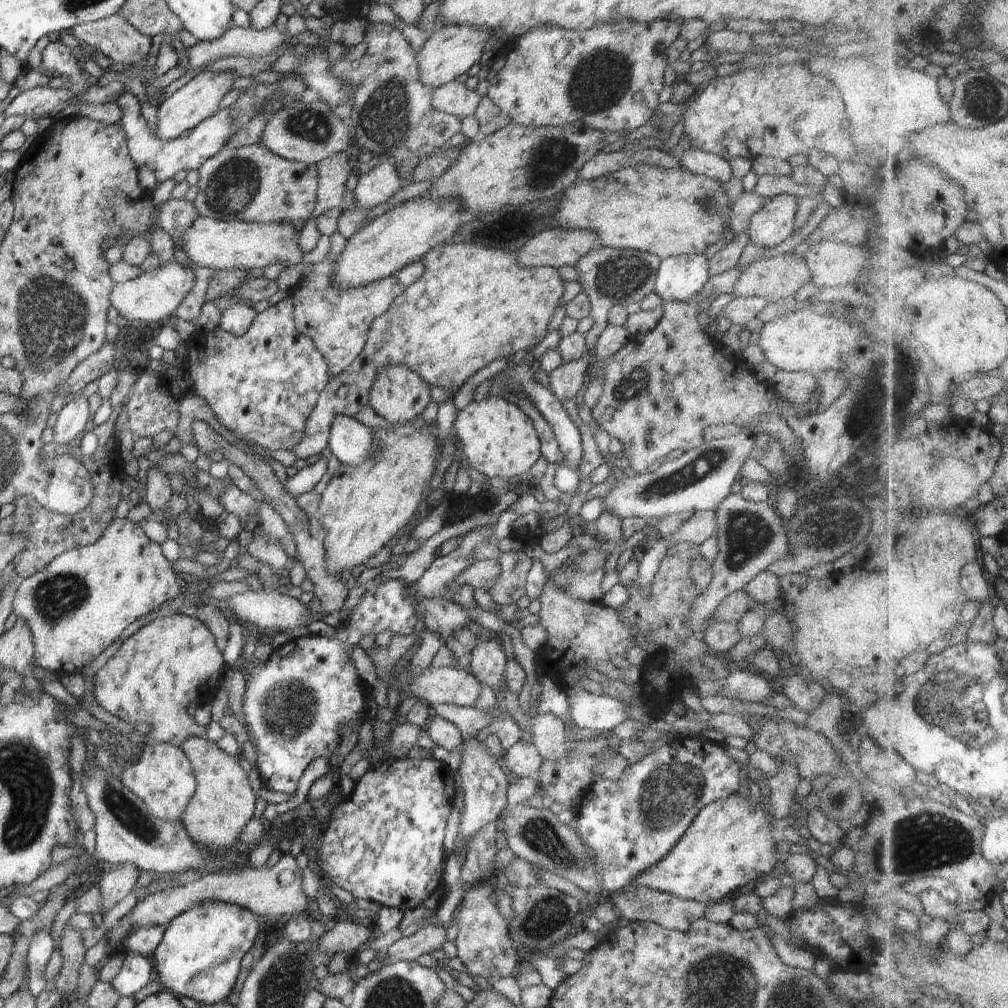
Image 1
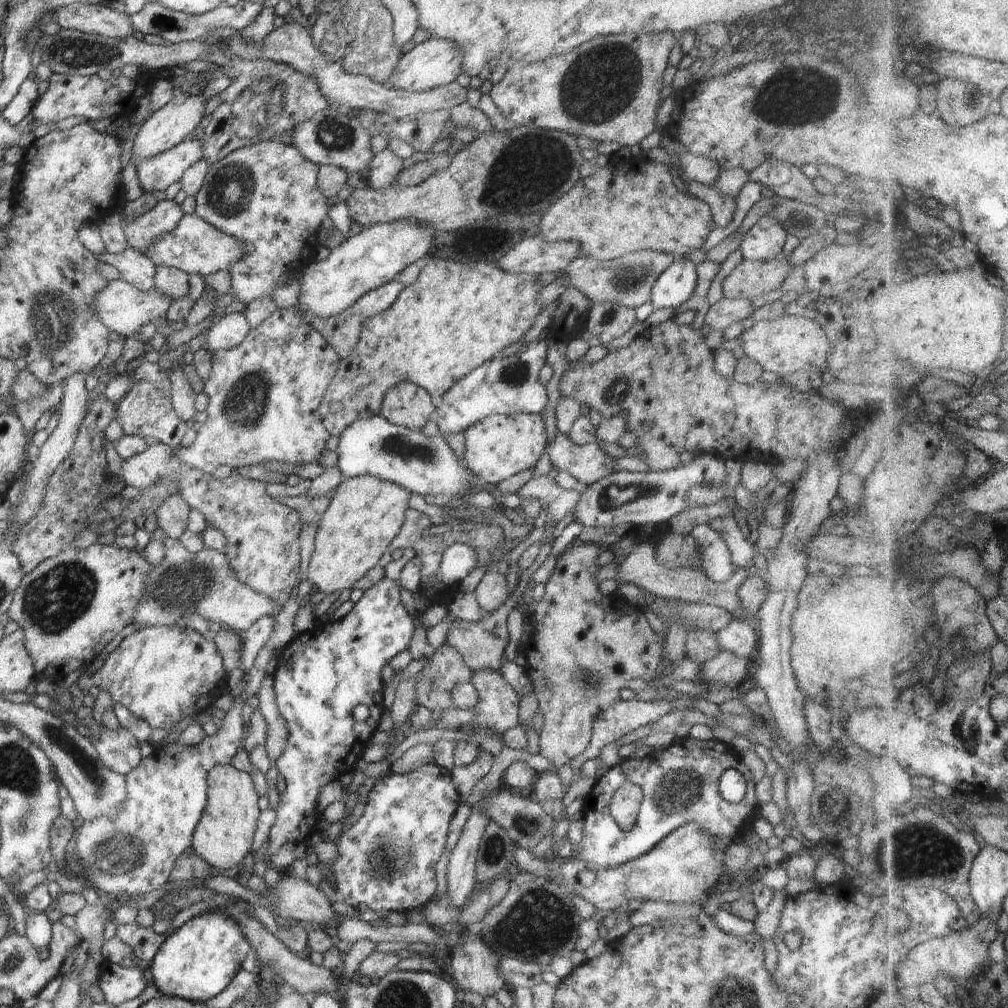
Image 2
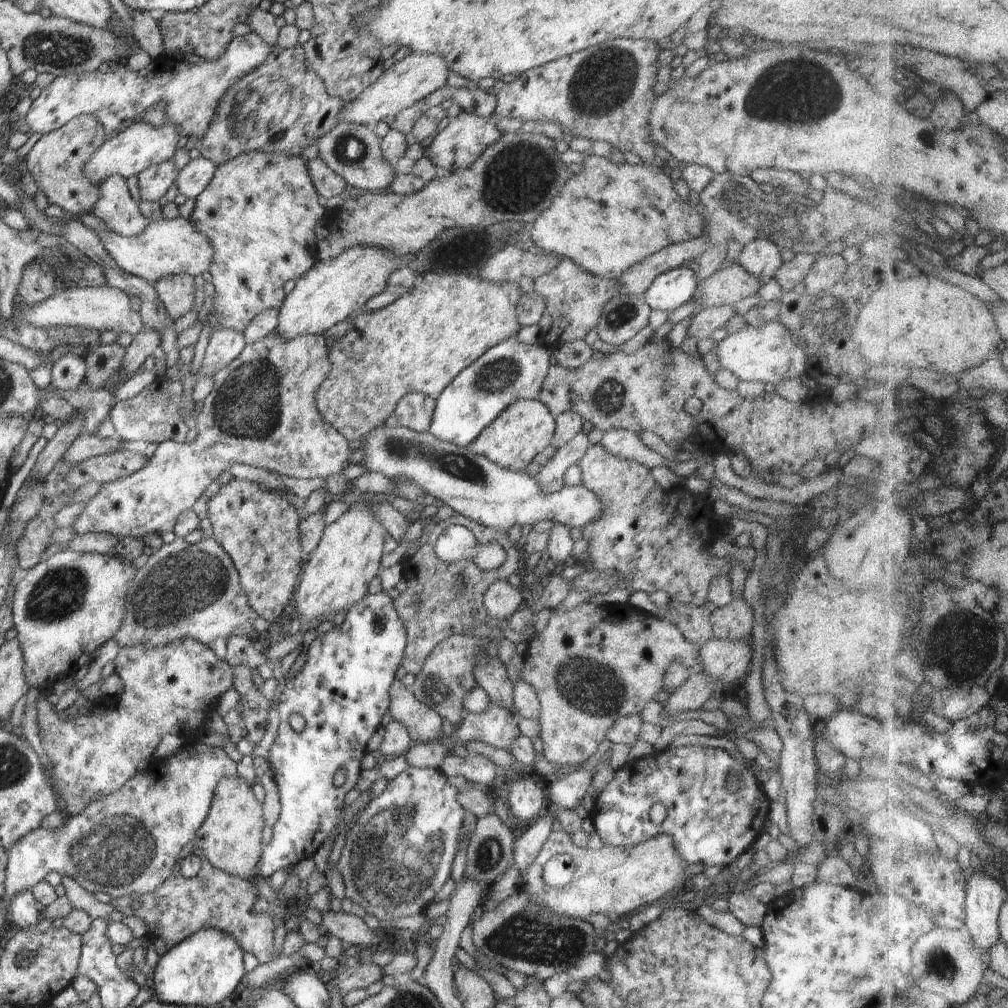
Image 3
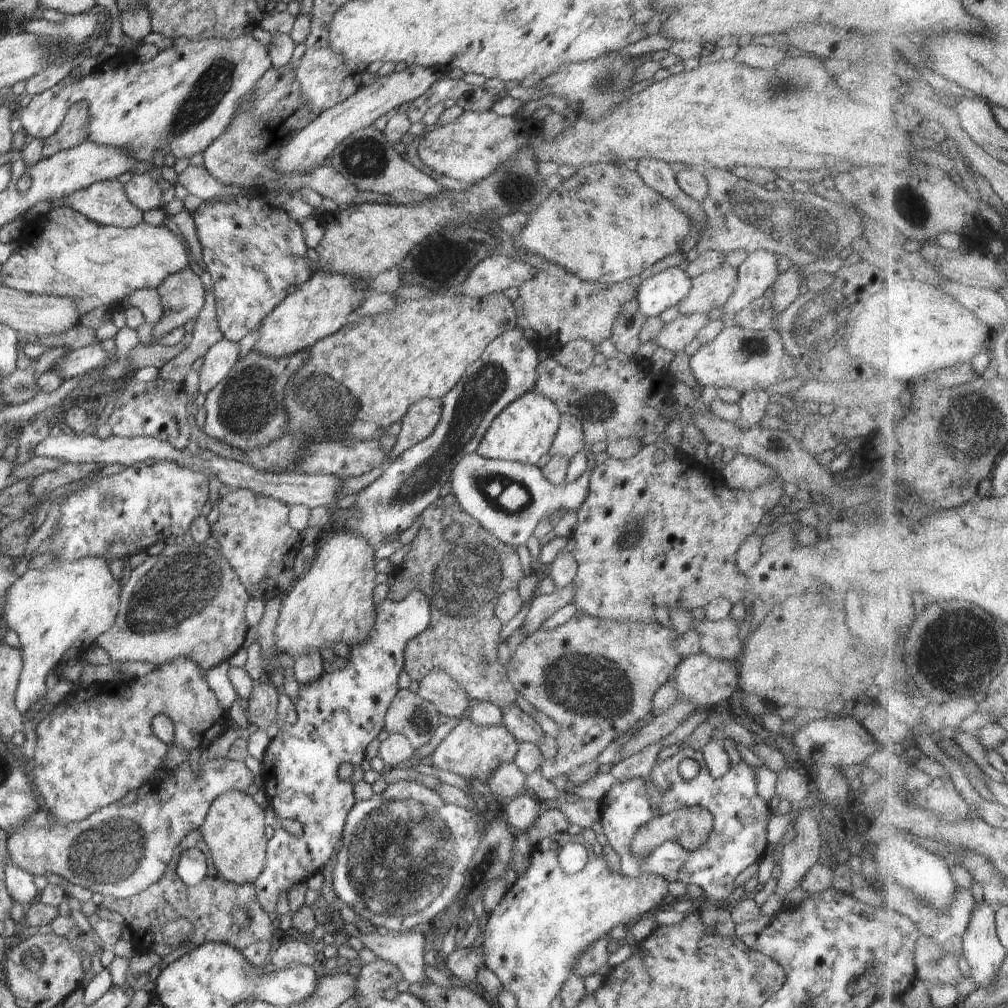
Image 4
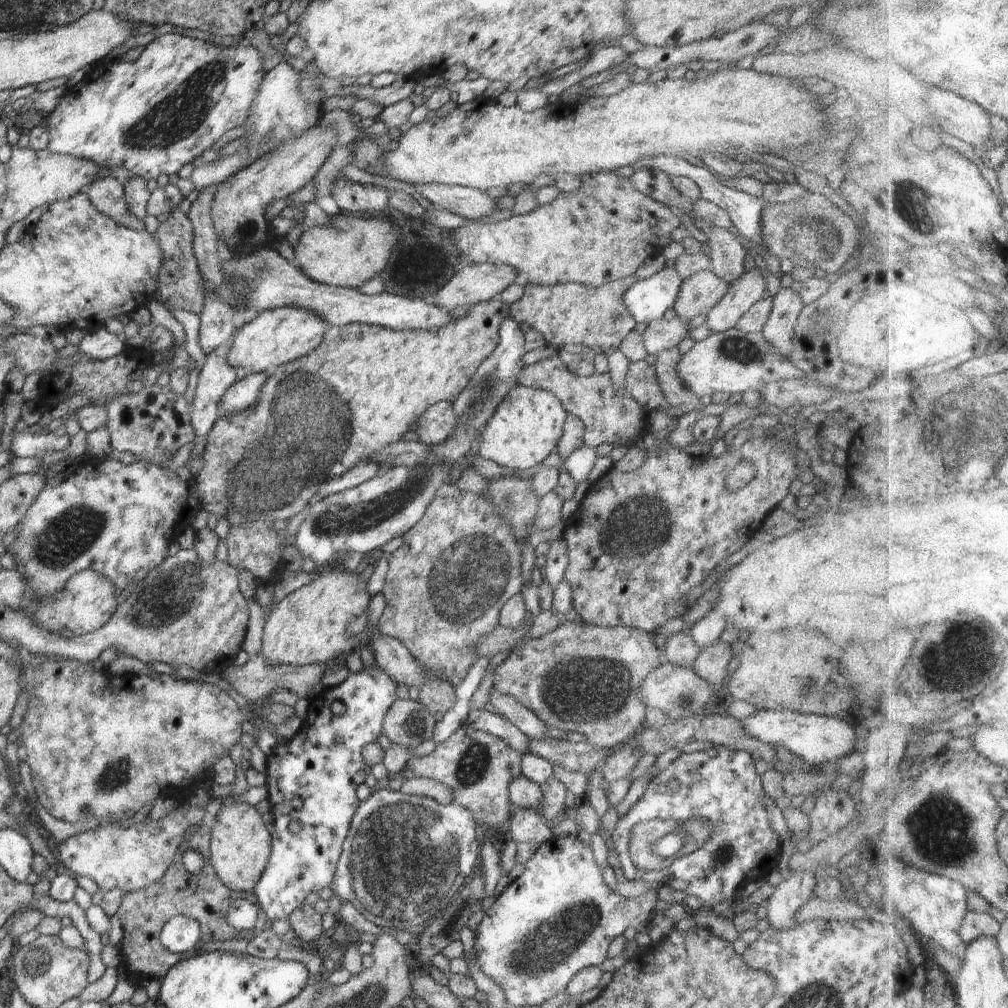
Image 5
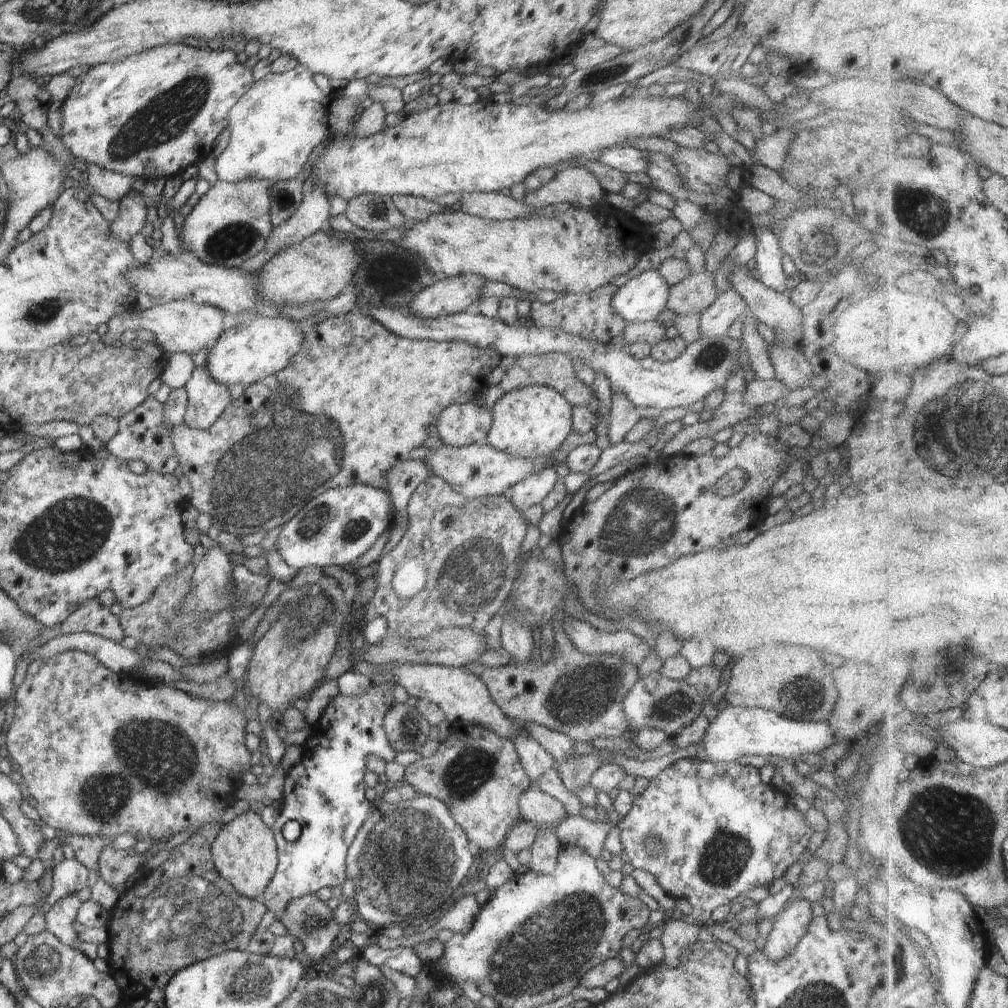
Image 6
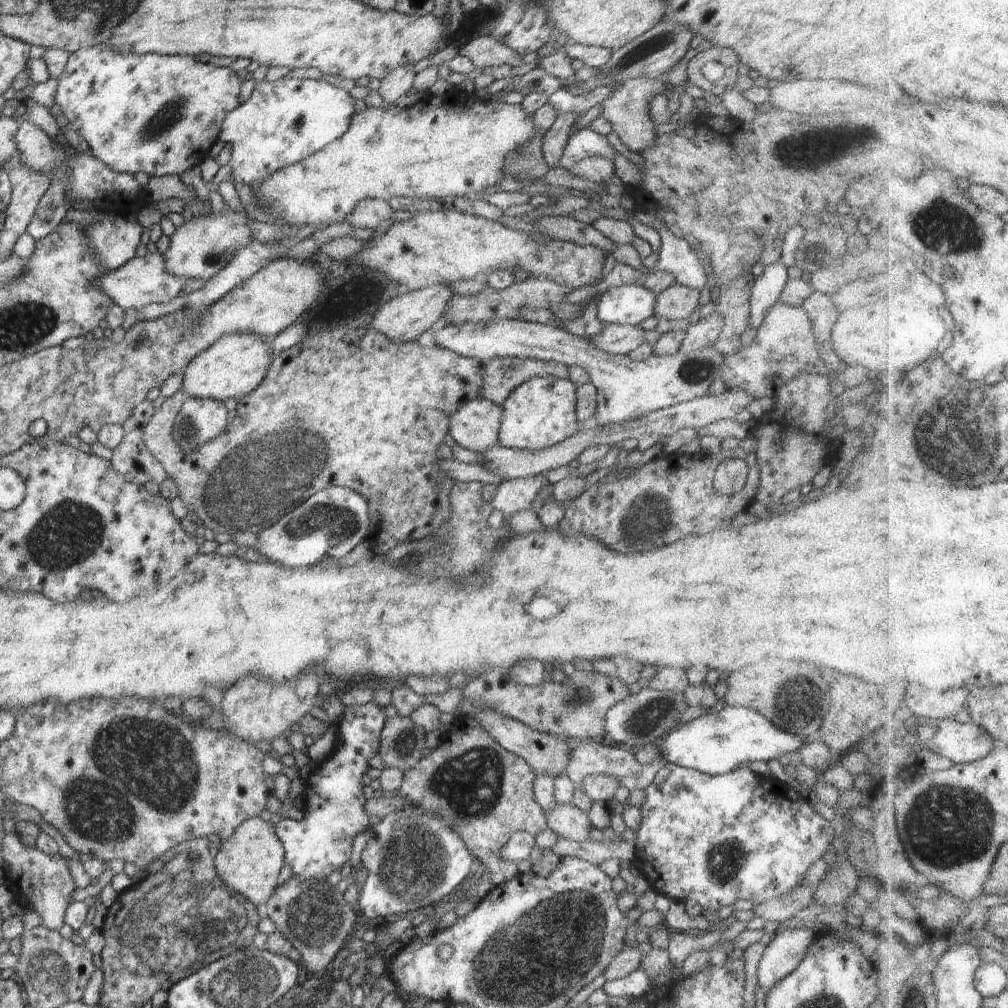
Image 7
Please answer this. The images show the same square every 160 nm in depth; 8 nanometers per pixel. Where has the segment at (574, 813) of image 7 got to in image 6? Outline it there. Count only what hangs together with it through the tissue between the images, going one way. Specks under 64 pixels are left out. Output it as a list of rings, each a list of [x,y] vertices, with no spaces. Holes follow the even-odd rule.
[[[530,786],[519,796],[522,818],[538,826],[556,826],[568,817],[562,803],[541,788]]]

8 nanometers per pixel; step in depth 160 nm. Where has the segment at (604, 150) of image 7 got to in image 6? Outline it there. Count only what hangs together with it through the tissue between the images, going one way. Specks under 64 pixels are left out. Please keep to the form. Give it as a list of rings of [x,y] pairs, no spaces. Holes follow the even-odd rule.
[[[622,145],[607,149],[598,161],[625,173],[646,173],[647,163],[649,162],[649,152],[636,149],[630,145]]]

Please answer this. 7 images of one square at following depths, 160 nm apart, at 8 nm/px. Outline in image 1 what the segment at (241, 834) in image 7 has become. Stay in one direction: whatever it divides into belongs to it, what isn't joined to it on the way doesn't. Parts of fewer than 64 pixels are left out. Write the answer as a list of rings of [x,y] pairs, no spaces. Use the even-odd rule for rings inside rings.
[[[204,737],[187,738],[181,746],[188,758],[196,779],[196,790],[181,816],[187,833],[202,848],[218,854],[234,848],[242,829],[254,814],[257,793],[252,791],[247,772],[239,765],[239,757],[233,757],[217,743]]]

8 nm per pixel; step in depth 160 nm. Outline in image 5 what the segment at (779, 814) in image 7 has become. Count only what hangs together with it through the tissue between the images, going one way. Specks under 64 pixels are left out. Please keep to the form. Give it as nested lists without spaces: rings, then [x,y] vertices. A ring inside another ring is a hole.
[[[718,745],[707,751],[682,753],[664,771],[651,779],[644,794],[629,808],[629,811],[620,817],[615,828],[611,831],[615,852],[620,859],[620,866],[628,880],[642,879],[648,882],[670,885],[674,890],[685,892],[687,895],[700,898],[703,909],[711,910],[716,904],[728,900],[732,894],[751,881],[766,879],[775,868],[778,868],[781,858],[781,842],[778,835],[770,828],[768,813],[763,805],[761,776],[754,767],[755,760],[748,751],[741,751]],[[669,780],[678,780],[678,790],[674,793],[666,791]],[[691,818],[705,818],[711,822],[713,831],[710,840],[697,851],[688,856],[676,859],[670,866],[660,871],[641,871],[637,869],[630,858],[629,842],[632,827],[642,821],[652,819],[674,819],[685,821]]]

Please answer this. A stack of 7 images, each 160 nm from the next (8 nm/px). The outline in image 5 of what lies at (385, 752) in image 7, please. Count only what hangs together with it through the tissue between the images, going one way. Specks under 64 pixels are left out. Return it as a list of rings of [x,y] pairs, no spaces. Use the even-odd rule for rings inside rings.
[[[397,698],[385,714],[383,736],[394,744],[415,749],[422,742],[432,740],[437,723],[434,715],[419,700]]]

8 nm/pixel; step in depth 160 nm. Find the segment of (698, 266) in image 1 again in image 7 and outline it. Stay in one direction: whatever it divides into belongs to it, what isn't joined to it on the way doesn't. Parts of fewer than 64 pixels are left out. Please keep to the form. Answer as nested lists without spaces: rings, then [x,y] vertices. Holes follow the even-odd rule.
[[[621,285],[596,292],[597,315],[606,325],[640,325],[654,315],[657,294],[644,285]]]

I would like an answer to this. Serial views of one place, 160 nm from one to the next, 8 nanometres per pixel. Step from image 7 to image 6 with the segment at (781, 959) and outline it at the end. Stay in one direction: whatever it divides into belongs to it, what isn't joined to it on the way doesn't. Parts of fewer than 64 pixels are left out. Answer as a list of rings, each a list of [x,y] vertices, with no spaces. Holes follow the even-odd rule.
[[[797,896],[772,918],[772,930],[762,947],[767,959],[776,962],[785,957],[801,941],[813,917],[812,905],[808,899]]]

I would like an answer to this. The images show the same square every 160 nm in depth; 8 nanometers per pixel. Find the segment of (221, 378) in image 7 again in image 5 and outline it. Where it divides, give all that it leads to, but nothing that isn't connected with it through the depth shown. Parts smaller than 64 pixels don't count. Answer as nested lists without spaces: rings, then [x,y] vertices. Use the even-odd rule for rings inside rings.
[[[283,306],[268,309],[260,312],[254,320],[235,331],[227,357],[229,363],[240,374],[259,372],[271,374],[277,369],[278,365],[298,360],[304,355],[308,355],[310,351],[318,348],[323,343],[323,338],[328,327],[328,324],[325,323],[325,320],[318,313],[305,309],[304,307]]]

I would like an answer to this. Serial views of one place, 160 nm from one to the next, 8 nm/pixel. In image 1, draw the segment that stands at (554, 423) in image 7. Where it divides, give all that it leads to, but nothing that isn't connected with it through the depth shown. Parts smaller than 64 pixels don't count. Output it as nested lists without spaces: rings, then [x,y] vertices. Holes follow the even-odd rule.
[[[490,395],[479,402],[471,401],[462,411],[458,411],[454,428],[463,446],[463,459],[468,461],[474,470],[488,476],[489,479],[494,476],[504,479],[512,476],[523,477],[524,473],[528,473],[530,468],[540,460],[541,444],[533,422],[514,403],[496,395]]]

